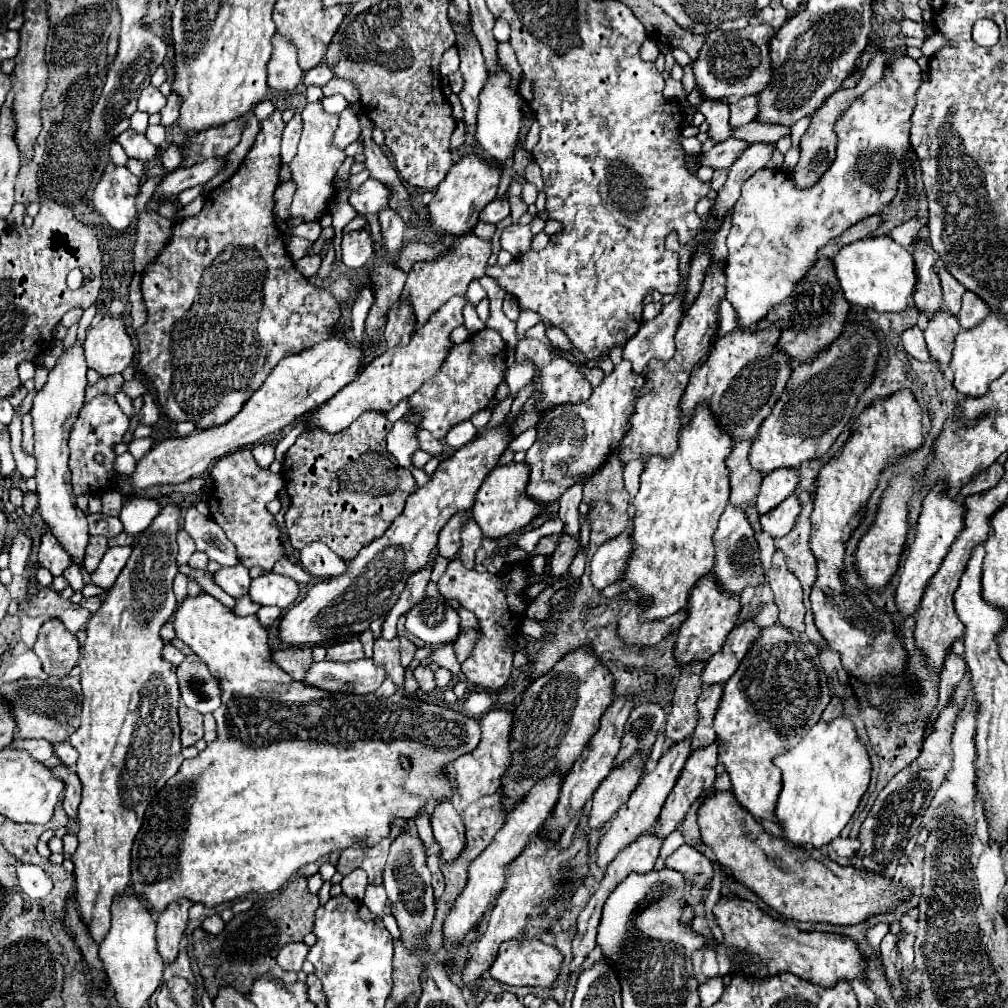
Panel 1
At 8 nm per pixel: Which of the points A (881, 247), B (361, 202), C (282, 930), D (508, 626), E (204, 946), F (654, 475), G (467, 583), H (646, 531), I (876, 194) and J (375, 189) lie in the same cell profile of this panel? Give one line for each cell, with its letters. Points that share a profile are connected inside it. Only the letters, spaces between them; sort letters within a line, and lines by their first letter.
A
B J
C E
D G
F H
I

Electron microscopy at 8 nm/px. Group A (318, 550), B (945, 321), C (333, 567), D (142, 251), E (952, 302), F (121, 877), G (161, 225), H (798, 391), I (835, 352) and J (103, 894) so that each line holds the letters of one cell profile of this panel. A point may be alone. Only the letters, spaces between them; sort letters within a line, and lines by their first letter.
A C
B
D G
E
F J
H I

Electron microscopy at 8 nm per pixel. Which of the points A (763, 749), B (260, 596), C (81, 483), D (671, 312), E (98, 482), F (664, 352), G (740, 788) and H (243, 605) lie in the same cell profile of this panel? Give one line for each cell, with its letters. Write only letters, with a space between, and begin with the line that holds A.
A G
B
C E
D F
H

